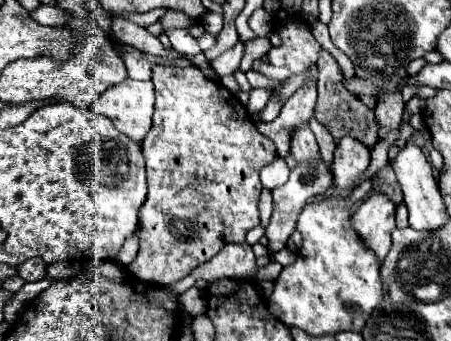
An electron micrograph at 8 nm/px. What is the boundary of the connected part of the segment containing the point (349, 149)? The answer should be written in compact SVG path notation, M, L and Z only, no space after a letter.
M343 137L335 149L333 163L333 175L337 181L335 193L347 191L353 185L355 177L363 173L367 167L369 167L369 149L353 137Z

